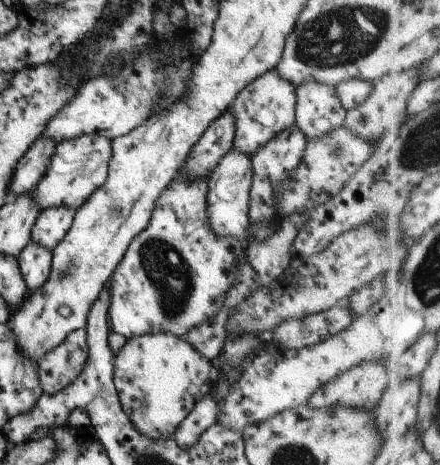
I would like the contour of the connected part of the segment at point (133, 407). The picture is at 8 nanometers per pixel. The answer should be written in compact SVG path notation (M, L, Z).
M145 333L145 335L131 337L121 347L114 359L113 383L119 396L121 407L128 414L133 425L145 437L153 441L161 441L161 437L171 437L177 427L192 412L196 401L204 392L204 387L212 377L213 362L199 353L187 340L173 333Z

